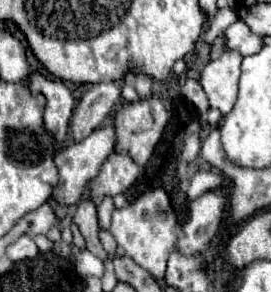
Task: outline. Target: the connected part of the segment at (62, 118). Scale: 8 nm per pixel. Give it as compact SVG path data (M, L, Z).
M33 72L29 88L33 94L43 94L47 98L47 106L43 114L45 128L53 134L57 142L63 142L69 132L69 120L75 108L75 98L67 88L67 82Z

